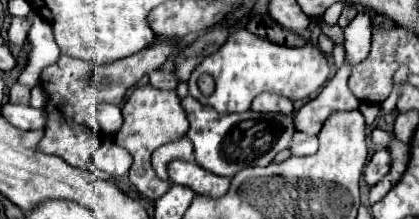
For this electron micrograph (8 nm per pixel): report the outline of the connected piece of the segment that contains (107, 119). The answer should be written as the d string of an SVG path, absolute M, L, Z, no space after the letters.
M100 104L100 106L98 106L98 124L100 124L100 130L102 130L106 136L116 134L116 130L122 126L120 106Z

